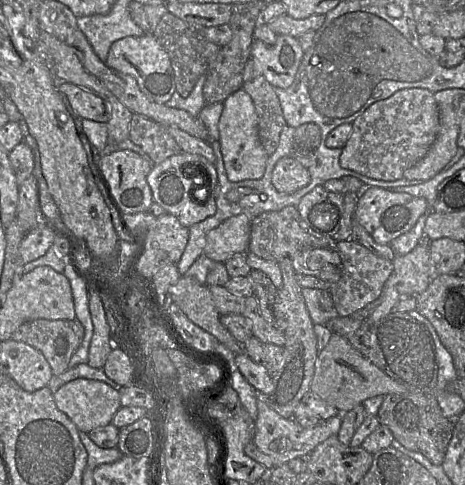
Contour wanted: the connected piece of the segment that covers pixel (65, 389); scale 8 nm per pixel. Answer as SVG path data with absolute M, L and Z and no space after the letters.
M77 378L61 386L54 394L56 407L75 424L79 431L89 433L94 429L111 424L112 418L122 407L120 394L113 388L99 380Z

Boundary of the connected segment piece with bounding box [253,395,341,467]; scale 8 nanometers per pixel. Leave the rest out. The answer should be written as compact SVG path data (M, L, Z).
M258 396L258 415L254 421L253 442L264 454L268 455L274 466L287 464L290 460L310 454L321 442L337 435L341 426L341 415L321 420L316 426L302 427L293 418L283 418L266 403L264 396Z

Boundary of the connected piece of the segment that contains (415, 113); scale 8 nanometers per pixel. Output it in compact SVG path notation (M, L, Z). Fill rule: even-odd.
M405 88L371 104L352 122L352 126L352 132L342 148L340 165L372 179L399 180L404 178L404 172L416 165L433 145L439 132L439 108L433 92L423 88Z

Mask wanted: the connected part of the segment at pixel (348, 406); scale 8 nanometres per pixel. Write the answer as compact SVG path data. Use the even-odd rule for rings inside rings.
M333 333L328 344L318 353L310 391L341 413L352 410L369 398L405 393L408 389L365 358L346 338Z

